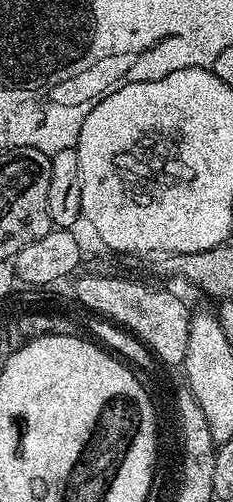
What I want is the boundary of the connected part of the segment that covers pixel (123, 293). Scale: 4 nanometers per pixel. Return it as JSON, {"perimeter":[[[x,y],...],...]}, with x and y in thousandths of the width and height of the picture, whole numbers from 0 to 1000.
{"perimeter":[[[425,550],[356,554],[322,570],[322,586],[339,592],[343,612],[378,620],[455,618],[528,641],[601,659],[648,687],[682,697],[691,723],[717,733],[781,731],[794,701],[811,693],[811,653],[820,651],[824,620],[751,586],[717,578],[661,578],[657,572],[597,562],[579,570],[545,562],[455,560]]]}

